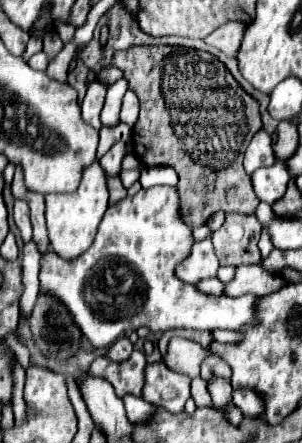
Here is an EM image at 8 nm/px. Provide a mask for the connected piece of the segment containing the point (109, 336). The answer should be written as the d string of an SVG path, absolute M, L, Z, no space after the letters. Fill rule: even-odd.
M176 186L142 188L138 194L108 206L96 238L84 254L72 260L58 258L54 250L42 254L40 294L60 300L82 336L96 348L106 348L120 334L140 326L152 332L176 328L240 330L254 322L256 296L208 296L176 276L176 266L190 256L192 246L192 228L180 214Z

